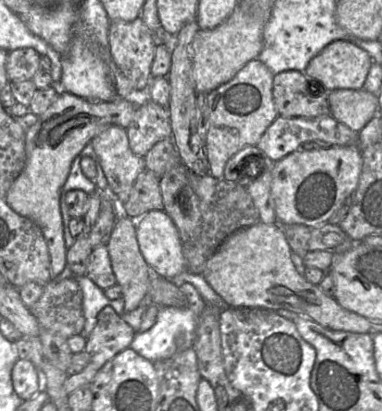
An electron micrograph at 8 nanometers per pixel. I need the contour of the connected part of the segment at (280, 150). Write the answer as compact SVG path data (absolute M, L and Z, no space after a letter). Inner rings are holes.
M330 114L315 118L285 118L278 116L266 129L256 146L271 161L279 161L288 154L299 150L304 143L311 141L327 142L331 146L359 146L359 135Z

